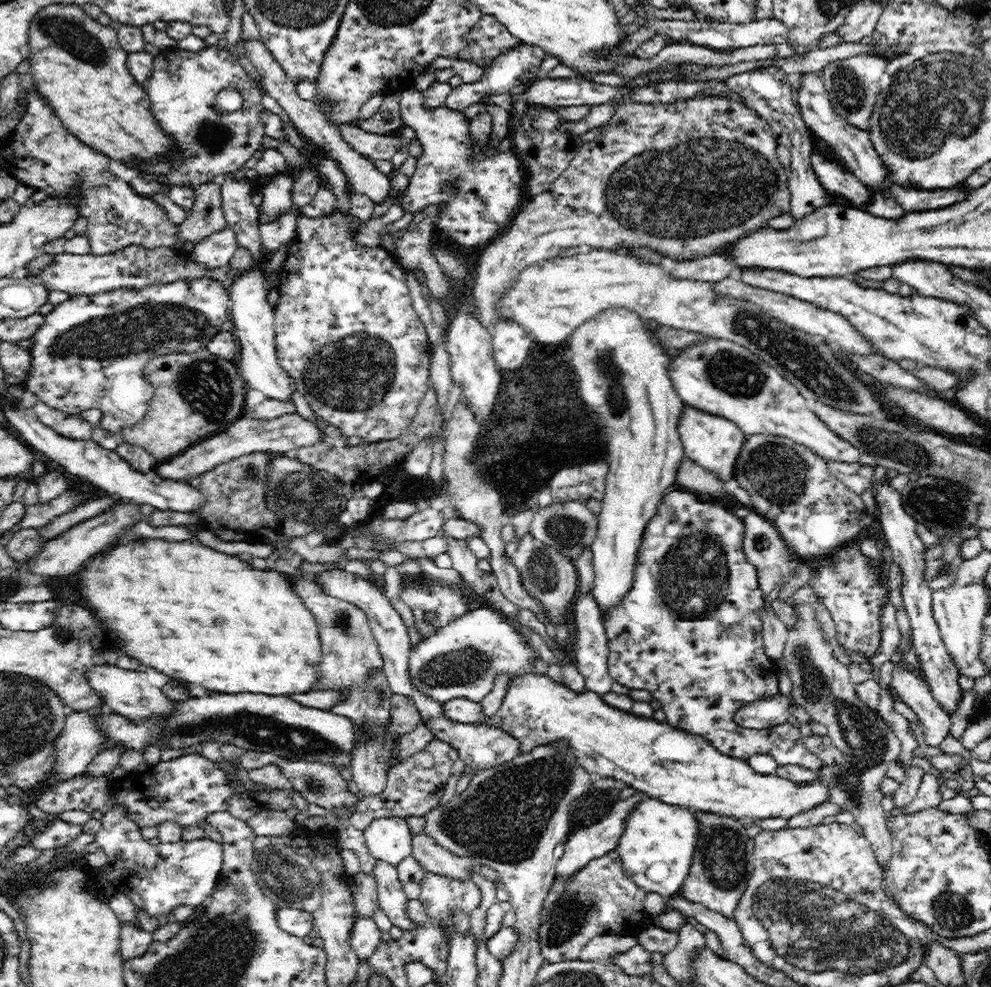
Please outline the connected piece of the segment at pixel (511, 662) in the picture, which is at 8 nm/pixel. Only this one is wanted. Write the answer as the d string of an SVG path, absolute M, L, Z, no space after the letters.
M478 605L448 626L422 638L411 650L408 672L413 687L437 703L461 697L480 703L493 690L498 674L512 679L520 673L532 672L538 659L536 650L500 613Z

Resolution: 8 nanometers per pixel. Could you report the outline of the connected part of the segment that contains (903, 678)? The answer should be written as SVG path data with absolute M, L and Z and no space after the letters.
M908 649L903 652L901 662L898 666L892 667L892 678L890 687L895 693L895 697L901 702L908 705L914 711L914 714L919 718L923 726L923 734L926 738L926 743L930 746L938 746L942 744L945 736L950 732L950 717L949 714L942 709L933 696L926 679L922 679L916 673L916 666L920 664L917 654L913 649Z

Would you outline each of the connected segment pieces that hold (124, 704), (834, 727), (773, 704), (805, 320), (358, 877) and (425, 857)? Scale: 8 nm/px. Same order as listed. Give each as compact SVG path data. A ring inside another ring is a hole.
M94 664L90 665L85 670L85 678L88 679L88 685L105 701L109 708L114 709L115 712L122 713L123 716L130 717L130 719L145 719L152 716L152 712L168 713L171 708L168 708L168 698L162 694L160 688L152 686L146 680L144 672L125 670L118 668L116 665Z
M805 603L792 607L796 613L796 624L794 624L794 628L788 630L782 652L785 674L788 674L790 680L792 680L790 696L792 696L794 703L808 711L812 721L820 722L820 724L824 724L827 727L827 735L845 756L839 762L842 768L834 767L831 779L825 780L824 786L828 788L828 802L832 803L833 806L840 807L841 810L847 810L853 814L855 822L862 827L862 835L869 840L875 856L878 857L879 864L884 869L885 862L889 860L893 848L887 820L884 818L884 810L882 805L880 805L884 796L880 794L878 784L886 776L886 770L888 770L886 766L892 760L896 760L900 754L902 748L901 740L895 735L888 723L882 722L882 719L878 718L879 714L876 711L868 708L868 705L858 698L848 667L834 655L834 650L828 644L828 640L826 640L826 636L820 628L820 622L816 619L817 615L814 605Z
M783 695L747 704L735 712L735 723L749 729L767 729L785 723L791 714L792 701Z
M734 276L716 281L711 290L713 294L716 294L717 298L742 299L744 302L754 303L774 320L785 326L792 327L794 330L823 337L829 344L845 354L860 355L862 357L880 354L874 351L872 346L869 346L868 342L865 342L864 338L861 338L860 334L857 334L856 330L853 330L852 324L848 322L848 319L843 318L834 311L814 307L812 303L806 303L803 300L785 295L784 293L756 288L755 285L750 285L746 281L742 281Z
M360 871L353 875L353 903L358 917L371 918L379 908L377 882L374 874Z
M423 833L412 834L412 840L411 855L425 872L468 881L472 874L479 873L479 865L473 859L452 854Z

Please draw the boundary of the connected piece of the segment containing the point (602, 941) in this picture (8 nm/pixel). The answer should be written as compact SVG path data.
M604 934L591 938L580 951L579 959L590 962L610 963L612 956L638 945L636 936Z

